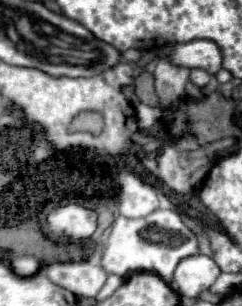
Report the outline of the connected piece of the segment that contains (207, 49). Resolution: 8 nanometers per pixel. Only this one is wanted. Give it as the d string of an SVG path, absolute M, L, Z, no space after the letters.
M192 40L186 44L168 44L160 50L160 56L170 56L170 60L178 66L188 68L204 68L210 74L216 74L222 68L222 54L216 42L208 40Z

